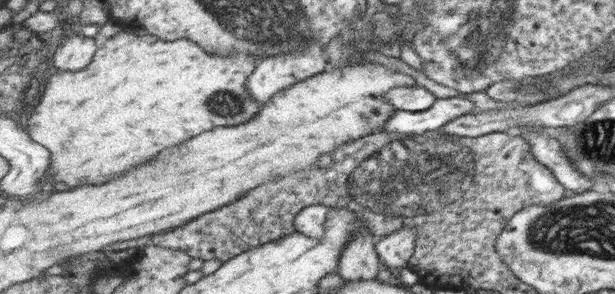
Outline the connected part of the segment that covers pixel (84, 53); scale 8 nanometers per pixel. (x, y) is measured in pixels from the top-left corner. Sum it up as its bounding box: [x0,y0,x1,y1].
[52,34,97,72]

